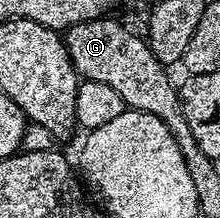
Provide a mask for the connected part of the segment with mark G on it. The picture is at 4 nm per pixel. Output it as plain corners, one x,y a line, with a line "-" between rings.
105,17
94,21
82,21
63,32
62,38
70,53
70,61
74,65
76,74
80,76
81,80
103,81
105,85
111,85
118,92
118,97
122,97
125,108
150,113
161,119
174,133
182,153
186,157
191,156
192,151
197,150
194,133
190,133
190,125
184,116
184,102
180,100
177,84
172,84
172,79
168,76
169,68
160,63
158,57
154,57
154,53
148,48
147,38
140,36
139,39
130,28
123,27
118,20
112,18

